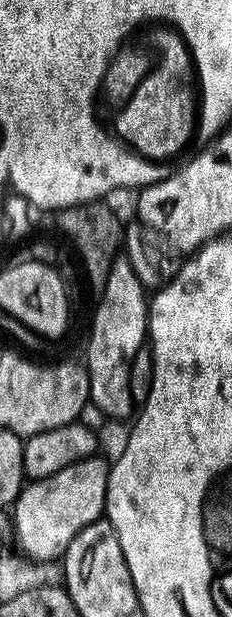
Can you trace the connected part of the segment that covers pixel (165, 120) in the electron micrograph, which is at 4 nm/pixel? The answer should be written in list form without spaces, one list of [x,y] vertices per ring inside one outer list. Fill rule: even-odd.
[[[157,34],[157,44],[161,48],[161,66],[153,76],[143,74],[147,64],[145,60],[127,58],[125,50],[119,50],[117,62],[105,65],[104,87],[111,90],[115,86],[125,86],[125,114],[121,114],[121,134],[125,130],[141,130],[145,126],[145,134],[125,134],[125,138],[133,138],[129,142],[129,151],[132,155],[145,154],[144,161],[154,158],[151,164],[163,164],[172,154],[177,154],[189,140],[195,124],[195,88],[193,76],[189,70],[189,60],[185,56],[183,46],[179,40],[169,34]],[[145,118],[145,122],[141,122]]]

